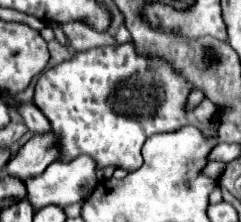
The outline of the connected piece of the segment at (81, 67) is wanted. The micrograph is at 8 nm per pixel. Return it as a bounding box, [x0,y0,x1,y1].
[32,44,216,172]

